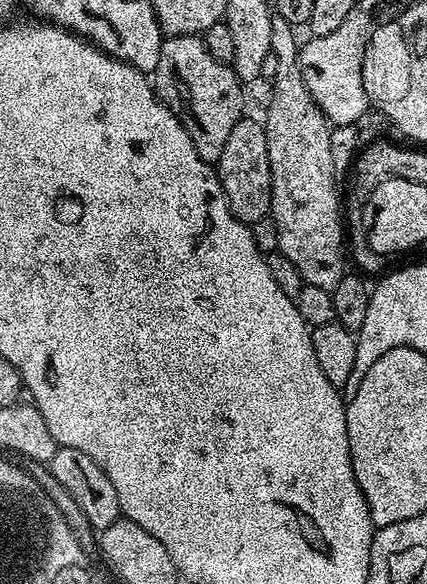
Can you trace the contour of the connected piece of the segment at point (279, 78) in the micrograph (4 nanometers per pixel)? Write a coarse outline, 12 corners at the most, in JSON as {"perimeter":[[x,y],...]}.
{"perimeter":[[272,16],[263,121],[278,252],[304,283],[348,272],[332,126],[300,38]]}

